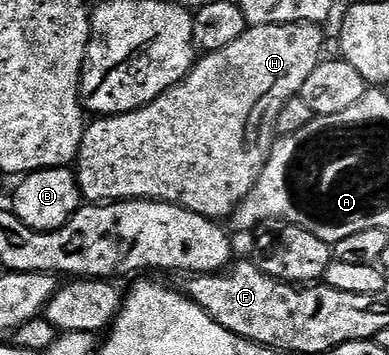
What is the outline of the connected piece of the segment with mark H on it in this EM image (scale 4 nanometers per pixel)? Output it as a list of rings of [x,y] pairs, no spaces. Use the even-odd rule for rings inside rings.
[[[295,22],[294,24],[266,24],[265,26],[248,26],[232,44],[226,44],[226,48],[213,50],[205,53],[204,58],[195,63],[188,75],[175,86],[170,87],[162,96],[154,101],[147,102],[137,110],[131,110],[125,114],[114,114],[111,116],[100,116],[95,119],[92,127],[85,129],[80,135],[80,149],[76,152],[74,163],[74,175],[76,184],[81,195],[89,203],[99,204],[102,202],[122,202],[125,198],[147,198],[149,200],[163,200],[172,202],[175,206],[181,206],[190,212],[201,214],[213,220],[227,219],[233,210],[240,204],[244,197],[252,189],[257,174],[264,161],[264,150],[260,148],[260,132],[266,116],[261,106],[267,99],[274,100],[277,104],[295,97],[304,83],[306,76],[316,67],[321,59],[320,54],[320,30],[319,25],[311,22]]]

